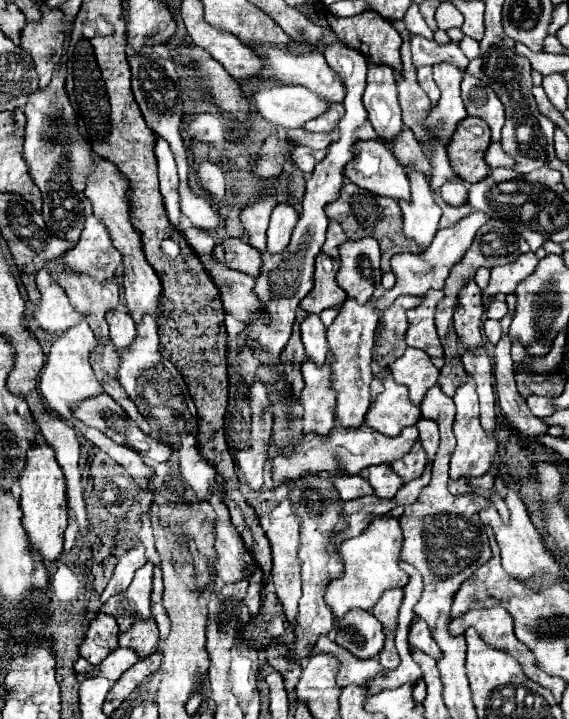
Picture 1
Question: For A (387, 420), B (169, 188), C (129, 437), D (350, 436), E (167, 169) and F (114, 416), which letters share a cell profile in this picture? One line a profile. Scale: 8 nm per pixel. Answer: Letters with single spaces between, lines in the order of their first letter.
A
B E
C F
D

